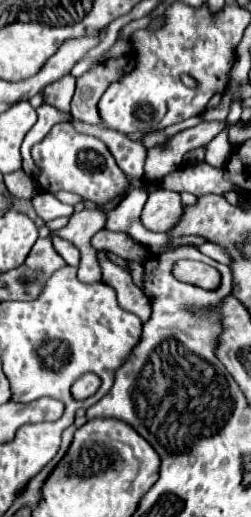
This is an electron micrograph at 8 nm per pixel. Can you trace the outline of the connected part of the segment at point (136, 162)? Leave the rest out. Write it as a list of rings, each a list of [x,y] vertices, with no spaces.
[[[73,119],[73,127],[79,133],[87,133],[97,139],[101,137],[103,143],[107,143],[109,151],[113,153],[117,165],[125,171],[125,175],[129,175],[129,179],[141,179],[144,176],[146,148],[140,142],[125,141],[127,137],[117,131],[105,129],[101,125],[89,125],[89,123],[77,121],[77,119]]]

